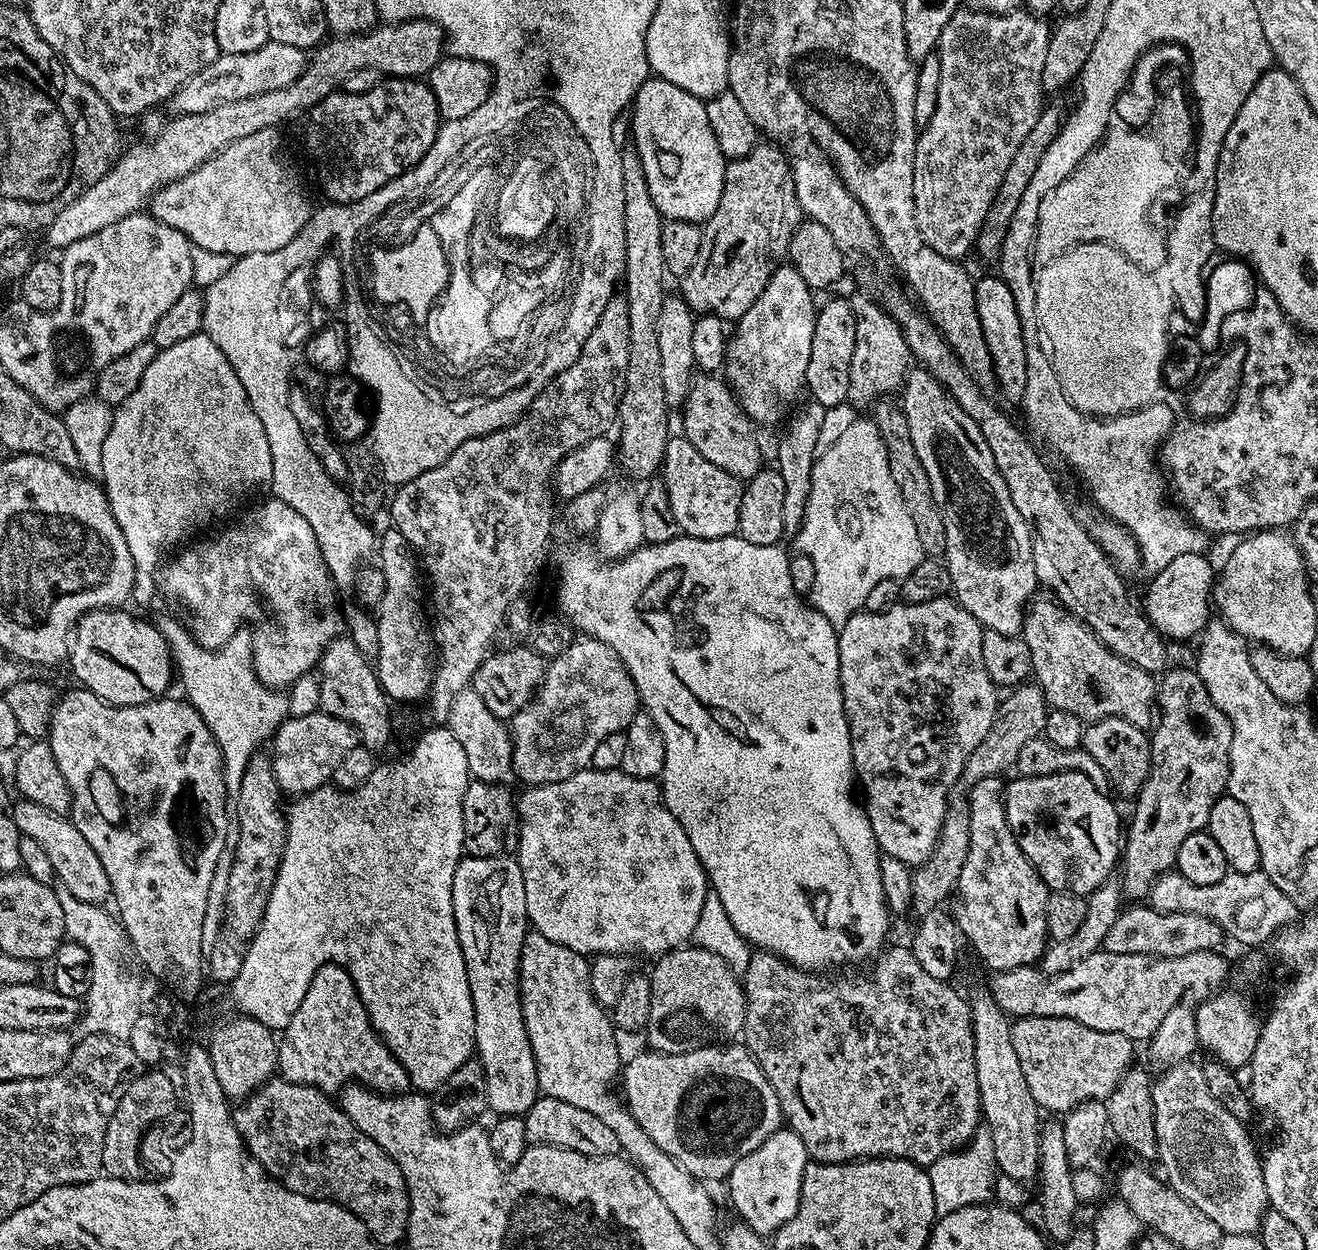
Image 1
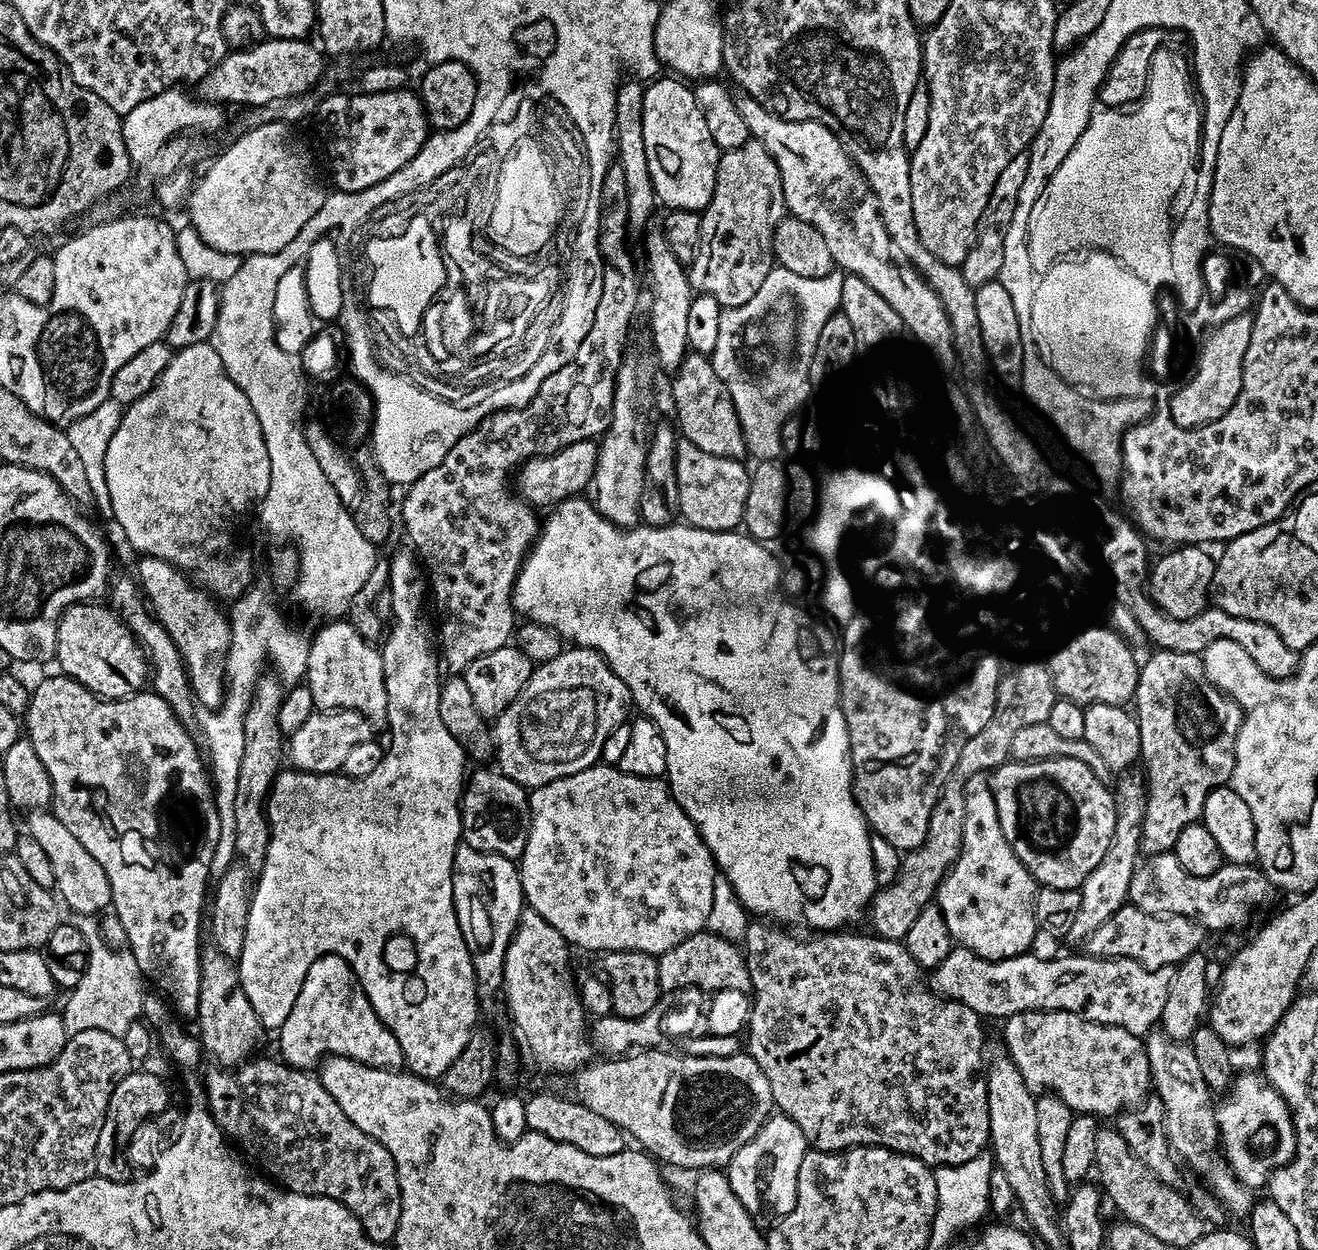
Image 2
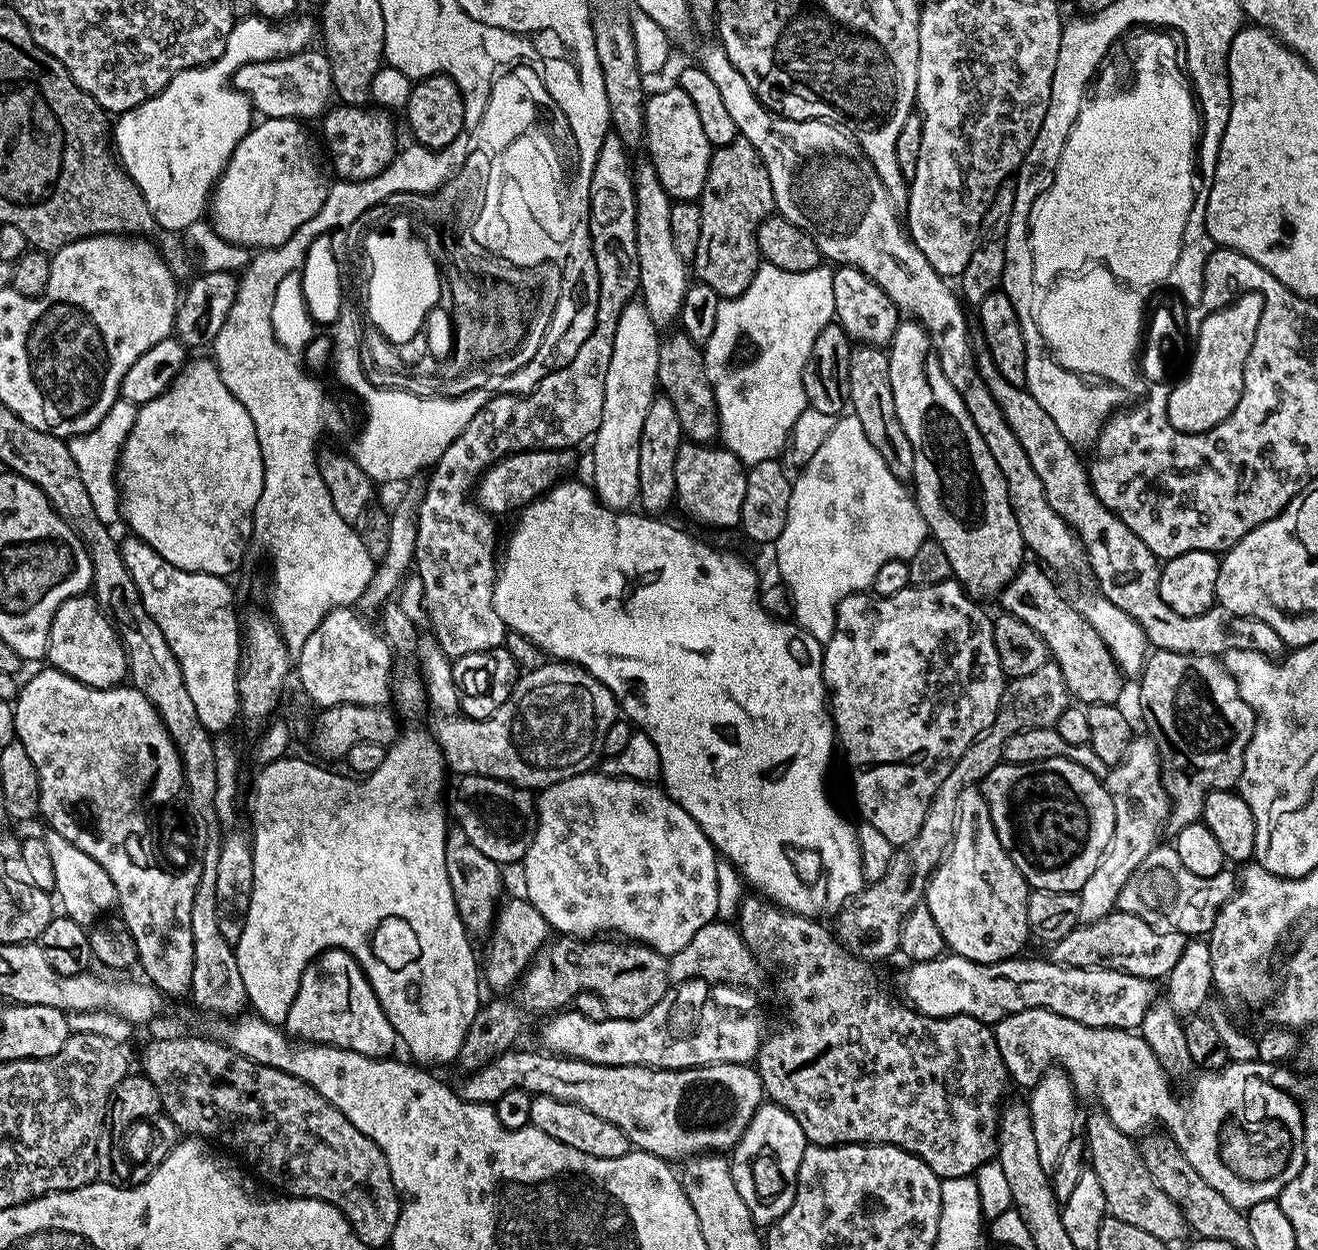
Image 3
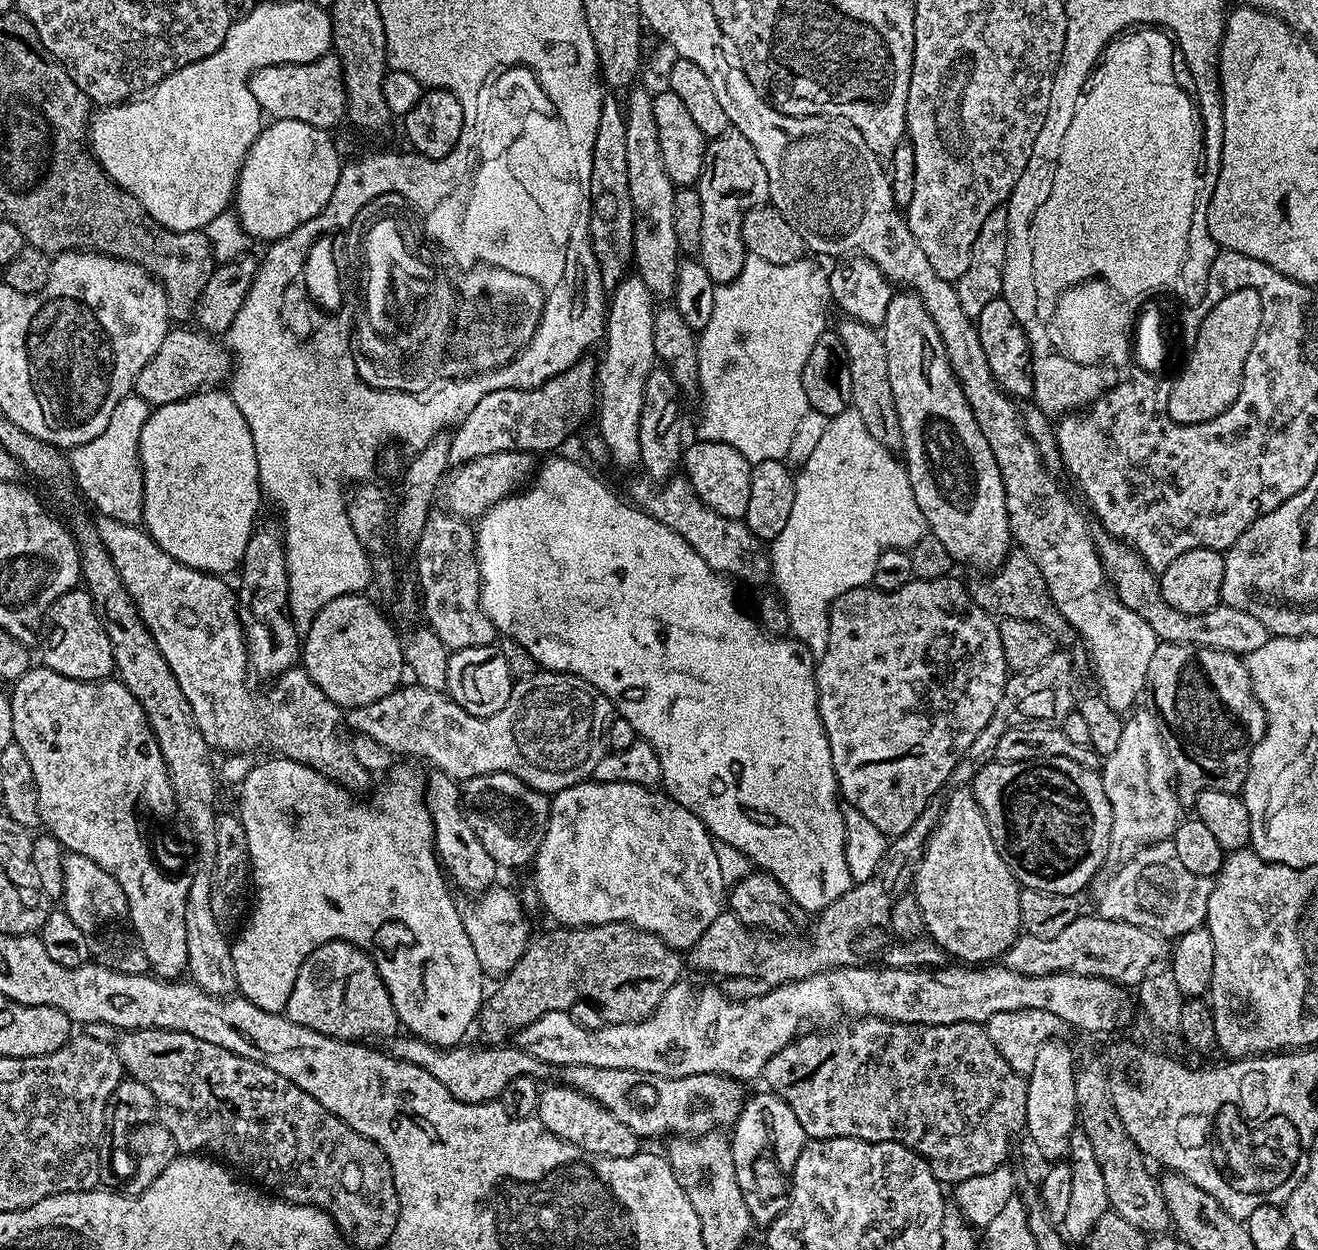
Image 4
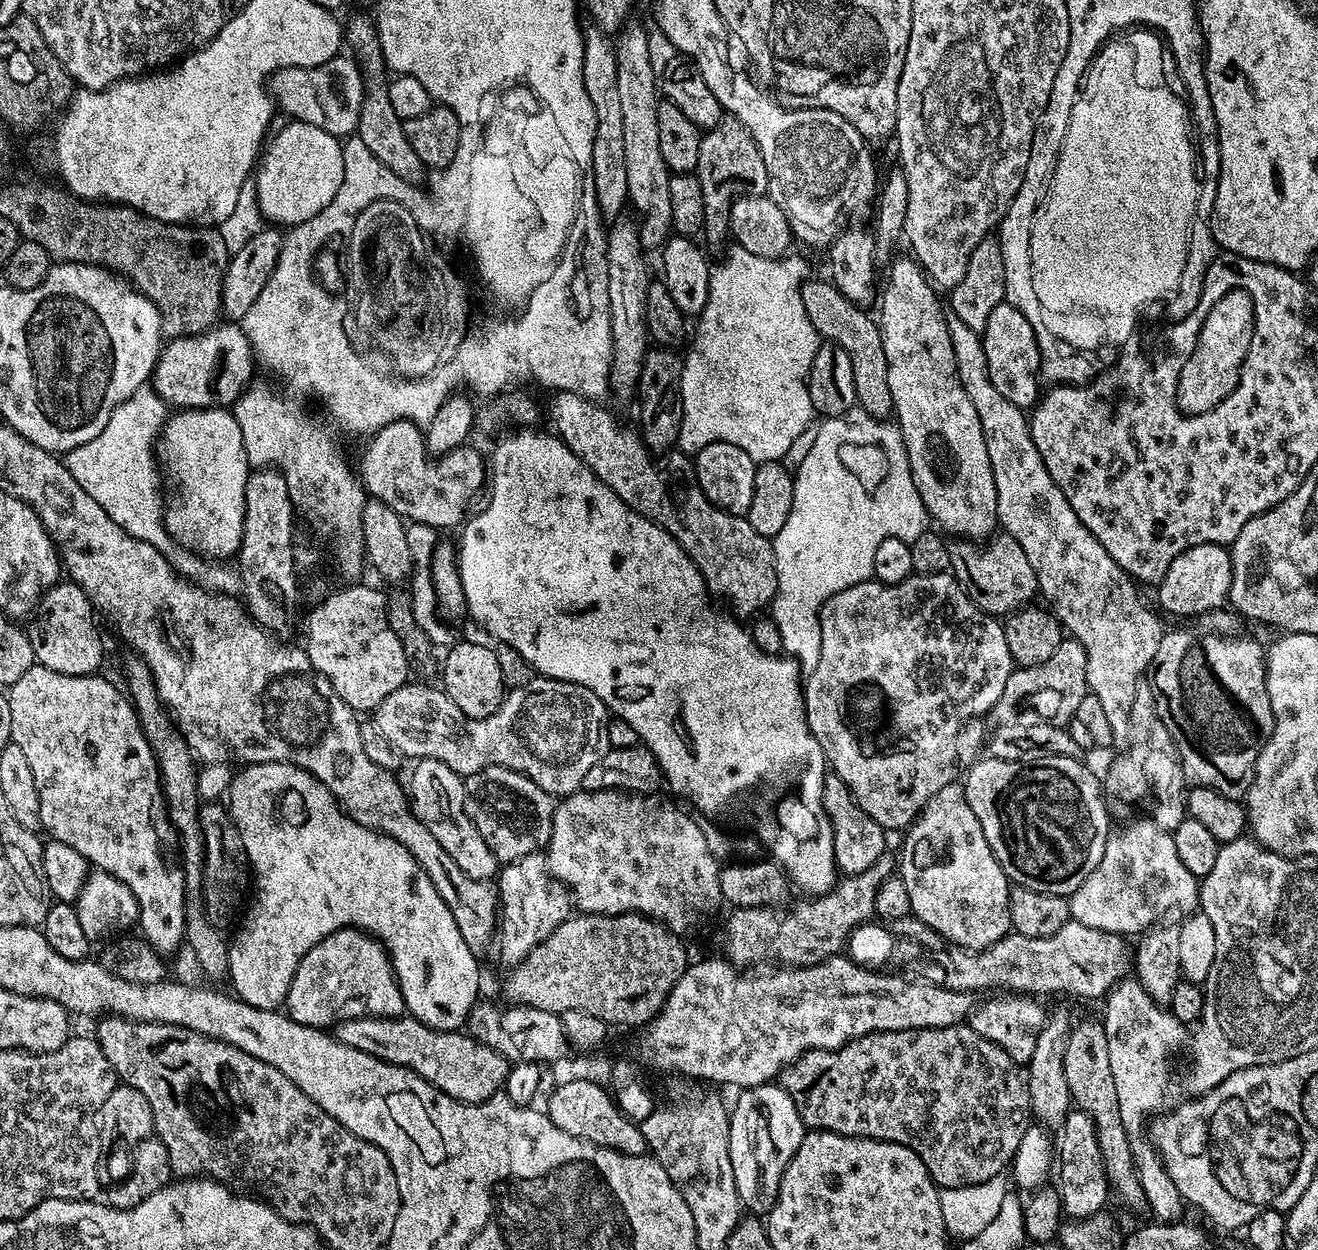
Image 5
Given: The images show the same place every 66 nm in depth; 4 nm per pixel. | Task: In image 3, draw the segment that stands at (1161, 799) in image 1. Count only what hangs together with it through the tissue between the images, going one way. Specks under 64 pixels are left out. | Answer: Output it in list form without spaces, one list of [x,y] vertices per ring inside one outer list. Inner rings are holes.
[[[1153,651],[1144,662],[1138,683],[1140,700],[1144,703],[1144,720],[1160,755],[1164,789],[1170,805],[1166,828],[1175,834],[1203,817],[1204,803],[1210,793],[1232,790],[1239,785],[1244,751],[1250,746],[1250,738],[1256,729],[1256,715],[1242,698],[1232,675],[1215,656]]]

